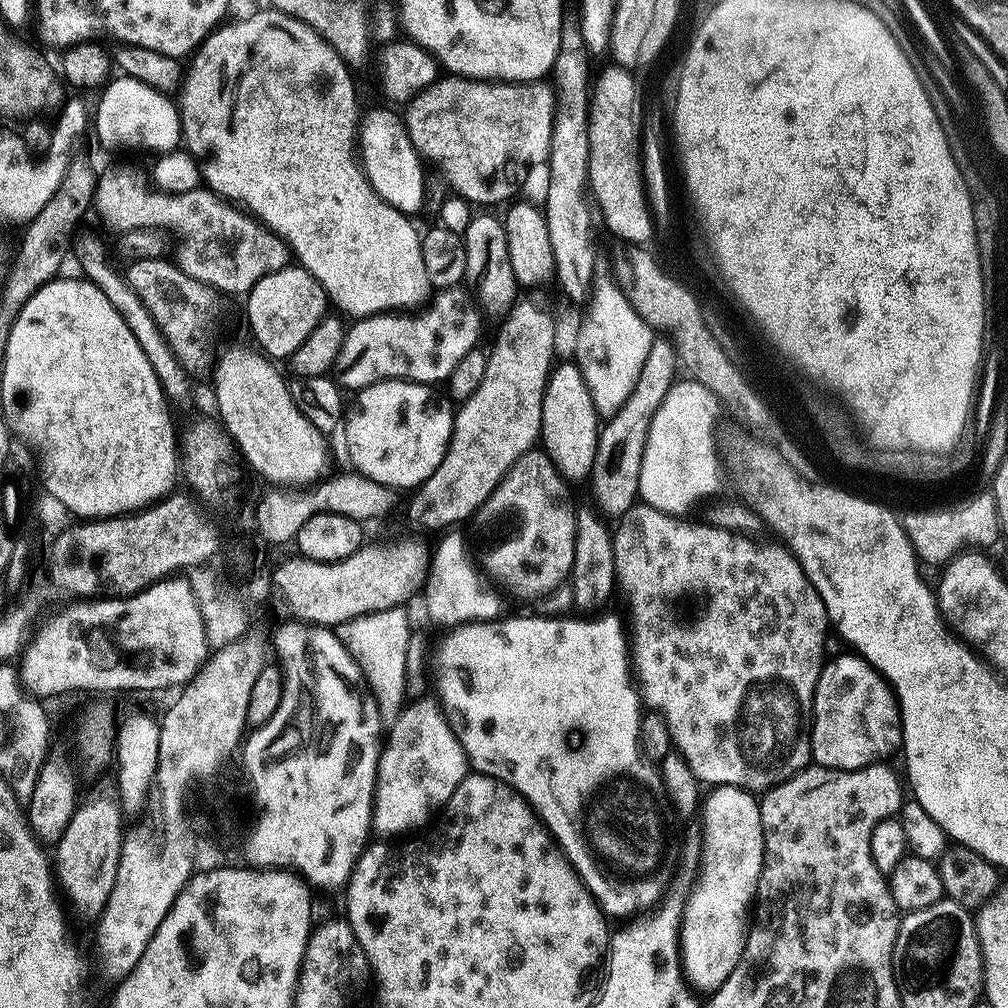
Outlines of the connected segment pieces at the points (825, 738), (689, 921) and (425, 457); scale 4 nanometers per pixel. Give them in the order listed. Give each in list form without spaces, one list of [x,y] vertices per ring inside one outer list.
[[[855,654],[840,656],[827,667],[825,688],[822,699],[815,705],[812,721],[812,760],[824,768],[832,768],[837,773],[856,772],[860,768],[869,768],[871,764],[887,761],[892,751],[901,747],[904,730],[900,716],[900,706],[892,685],[872,668],[865,660]]]
[[[721,784],[703,797],[702,820],[704,816],[704,836],[702,835],[702,857],[700,877],[682,908],[682,923],[678,928],[678,947],[682,953],[682,967],[685,977],[697,993],[715,994],[731,979],[736,968],[744,959],[744,943],[748,941],[750,913],[758,896],[760,875],[764,869],[764,827],[760,817],[760,800],[745,788],[735,788]]]
[[[388,379],[370,385],[355,397],[356,409],[344,424],[344,444],[357,473],[395,490],[416,490],[435,474],[448,453],[454,412],[436,404],[432,391],[426,384]]]

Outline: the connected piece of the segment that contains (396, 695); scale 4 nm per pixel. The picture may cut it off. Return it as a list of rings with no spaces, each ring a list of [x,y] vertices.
[[[395,607],[382,612],[371,612],[366,616],[359,616],[335,625],[334,628],[336,637],[344,643],[346,650],[360,667],[360,676],[368,691],[372,693],[381,721],[388,726],[395,723],[406,707],[404,691],[408,688],[408,647],[412,644],[412,628],[408,625],[408,616],[404,611],[403,607]]]

